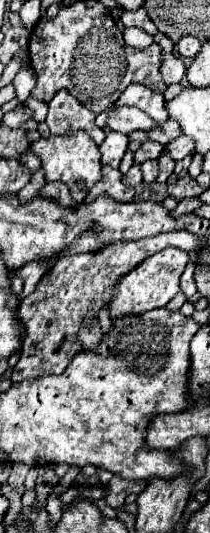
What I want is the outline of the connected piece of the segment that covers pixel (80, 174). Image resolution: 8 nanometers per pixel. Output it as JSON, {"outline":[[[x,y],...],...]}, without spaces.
{"outline":[[[77,133],[73,137],[47,137],[47,139],[39,139],[35,143],[31,143],[31,151],[41,159],[43,163],[43,171],[45,171],[45,179],[51,181],[63,181],[69,191],[71,197],[81,203],[85,199],[85,195],[89,193],[89,189],[101,179],[101,153],[97,143],[87,135],[87,133]]]}

